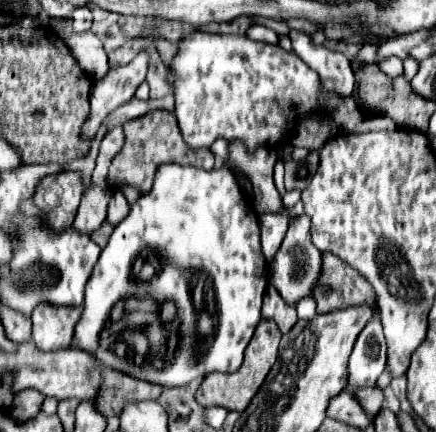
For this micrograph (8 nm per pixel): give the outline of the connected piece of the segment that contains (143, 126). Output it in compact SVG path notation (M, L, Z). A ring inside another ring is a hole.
M156 110L156 112L148 112L142 118L130 120L124 124L124 134L126 134L126 144L120 150L120 154L114 156L110 172L108 172L108 182L112 188L118 188L120 184L130 184L130 186L140 188L142 192L148 192L150 186L154 184L156 168L162 166L164 162L192 164L192 166L198 166L204 170L214 168L214 154L210 150L206 150L206 152L190 150L190 146L186 146L186 142L182 142L176 118L170 112Z

